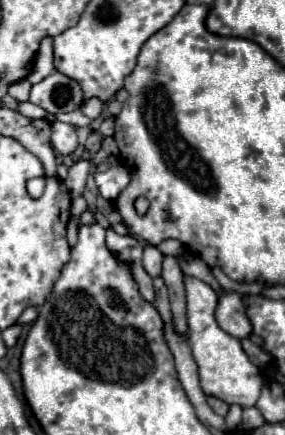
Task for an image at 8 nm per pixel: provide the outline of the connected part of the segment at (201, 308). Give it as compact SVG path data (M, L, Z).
M183 276L183 282L185 282L185 292L187 292L189 344L191 344L193 358L199 366L199 380L201 380L203 392L207 396L215 396L227 402L229 406L231 404L239 404L243 408L255 406L261 386L263 386L263 376L259 368L249 362L247 354L241 348L241 342L217 326L215 316L213 316L215 306L217 306L217 292L193 276Z

